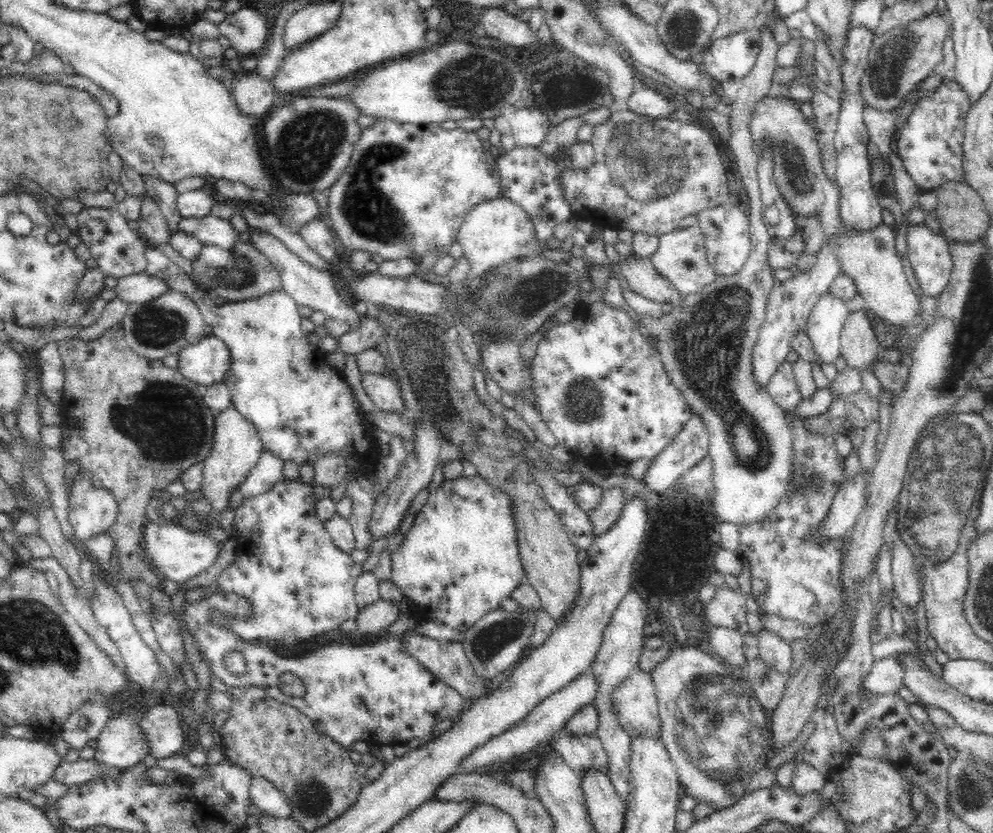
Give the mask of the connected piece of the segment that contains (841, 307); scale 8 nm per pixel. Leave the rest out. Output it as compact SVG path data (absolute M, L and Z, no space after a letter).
M826 291L814 305L806 331L819 365L834 363L840 356L840 332L847 318L846 303L830 291Z

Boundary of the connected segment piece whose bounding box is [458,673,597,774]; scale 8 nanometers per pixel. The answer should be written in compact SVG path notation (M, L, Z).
M583 673L581 676L574 678L562 690L558 690L558 692L554 692L554 694L544 698L544 701L535 706L535 709L528 716L517 722L511 729L492 737L486 744L473 750L469 757L462 759L458 772L464 774L476 773L476 770L482 768L482 766L490 766L490 764L498 764L498 762L506 762L512 760L512 758L518 758L518 756L530 752L539 744L549 742L550 738L564 726L564 722L568 718L572 718L580 707L593 702L596 693L597 680L593 673Z

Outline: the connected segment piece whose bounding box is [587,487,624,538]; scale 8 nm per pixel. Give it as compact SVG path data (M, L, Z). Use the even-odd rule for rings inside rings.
M610 487L603 491L600 504L594 510L587 512L595 538L606 534L616 524L623 508L624 497L620 487Z

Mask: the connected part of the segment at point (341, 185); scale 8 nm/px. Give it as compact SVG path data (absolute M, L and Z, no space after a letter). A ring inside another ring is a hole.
M378 119L373 125L360 130L360 138L352 150L350 162L346 164L344 172L338 176L338 180L330 186L328 190L328 204L325 215L330 223L331 230L336 232L336 236L340 238L340 244L348 251L367 250L368 252L380 254L382 260L400 260L400 258L415 258L417 262L414 275L425 275L432 272L434 264L439 258L446 255L446 246L451 246L457 242L459 228L464 222L464 216L472 210L480 202L494 200L502 196L501 193L501 176L499 168L494 156L490 154L490 150L484 148L482 139L478 137L478 133L473 130L466 131L456 127L453 130L442 129L440 125L413 125L410 123L401 123L394 119Z

